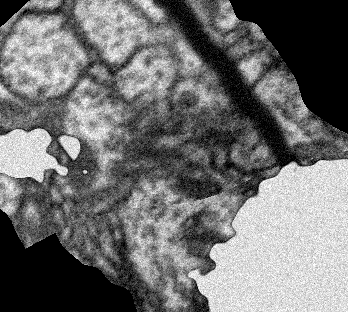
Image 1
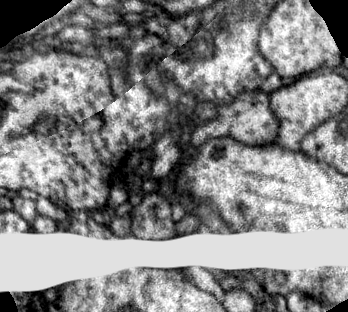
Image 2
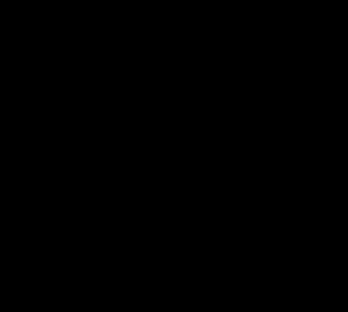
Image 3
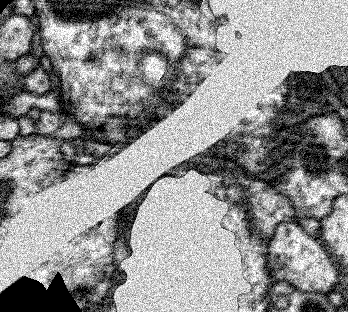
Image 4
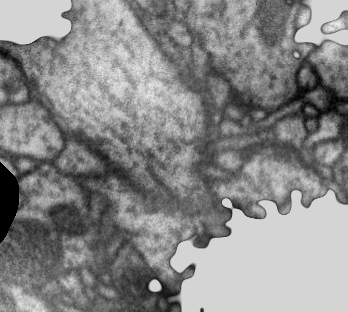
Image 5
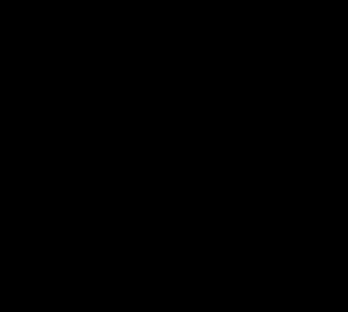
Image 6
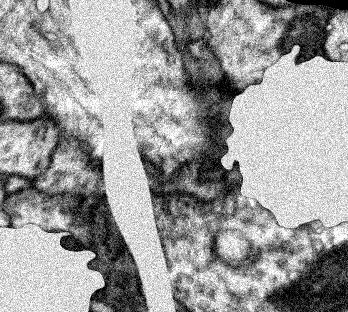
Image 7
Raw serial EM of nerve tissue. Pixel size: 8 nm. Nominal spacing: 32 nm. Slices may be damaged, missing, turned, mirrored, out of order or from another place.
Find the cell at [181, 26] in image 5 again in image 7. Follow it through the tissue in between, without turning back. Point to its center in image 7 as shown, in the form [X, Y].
[199, 51]

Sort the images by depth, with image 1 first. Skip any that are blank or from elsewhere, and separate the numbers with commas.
1, 2, 7, 4, 5

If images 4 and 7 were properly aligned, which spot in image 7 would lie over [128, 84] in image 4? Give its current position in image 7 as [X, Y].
[248, 224]

